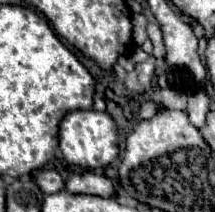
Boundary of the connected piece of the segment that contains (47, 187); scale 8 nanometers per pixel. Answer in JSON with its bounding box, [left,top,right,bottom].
[37,169,65,195]

